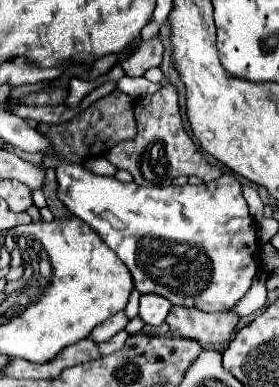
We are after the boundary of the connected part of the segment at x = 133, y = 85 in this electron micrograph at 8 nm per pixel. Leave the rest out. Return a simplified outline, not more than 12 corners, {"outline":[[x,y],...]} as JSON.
{"outline":[[163,74],[161,82],[152,83],[144,76],[124,76],[117,89],[133,97],[159,92],[169,84]]}

